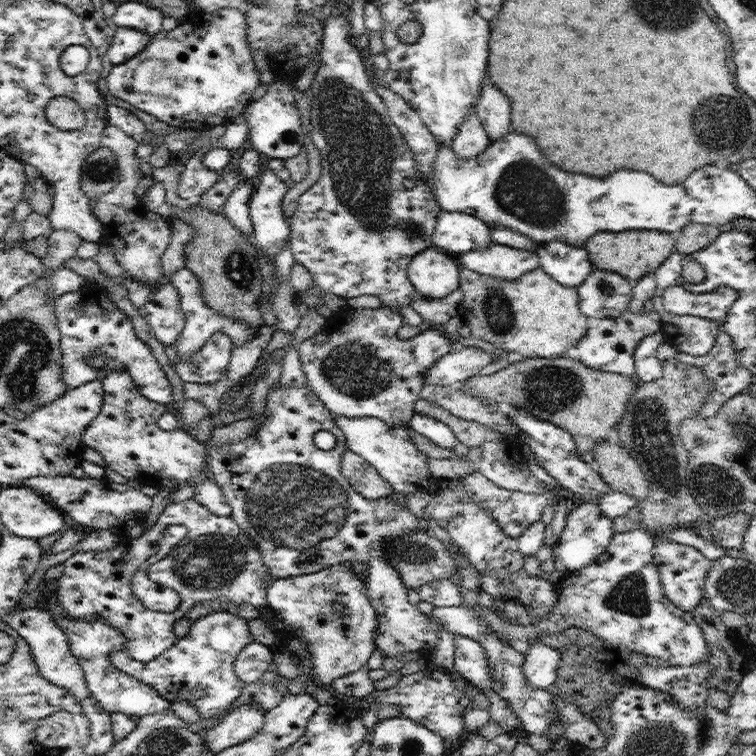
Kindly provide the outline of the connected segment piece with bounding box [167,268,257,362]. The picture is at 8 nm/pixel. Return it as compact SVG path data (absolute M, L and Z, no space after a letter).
M188 268L178 270L178 272L168 278L167 281L169 281L180 293L181 307L185 314L185 327L175 342L177 357L179 358L178 361L189 361L189 358L197 350L200 350L200 347L216 333L223 332L228 336L233 344L232 347L242 346L257 335L249 332L247 322L243 320L238 321L237 318L228 318L223 314L218 314L213 308L206 306L201 297L202 285L200 285L198 277L188 270Z

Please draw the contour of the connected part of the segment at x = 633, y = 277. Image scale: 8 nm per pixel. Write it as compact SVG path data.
M630 229L620 233L598 232L585 242L584 247L593 264L593 269L620 274L633 283L648 274L654 274L675 250L671 233L646 229Z

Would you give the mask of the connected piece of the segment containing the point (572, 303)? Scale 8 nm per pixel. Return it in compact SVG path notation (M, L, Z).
M460 267L458 289L463 290L459 315L468 320L470 335L486 340L486 342L503 348L505 351L519 352L524 357L561 356L564 354L566 346L580 342L589 327L589 317L582 314L580 310L577 289L559 284L540 268L522 275L518 280L510 281Z

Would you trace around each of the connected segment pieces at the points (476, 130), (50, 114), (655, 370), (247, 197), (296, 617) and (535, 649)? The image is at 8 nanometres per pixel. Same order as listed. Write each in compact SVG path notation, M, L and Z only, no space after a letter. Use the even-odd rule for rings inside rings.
M473 110L459 126L458 135L456 135L456 139L452 140L451 148L456 153L456 157L468 161L470 158L482 155L488 149L490 142L478 115Z
M56 96L46 105L48 122L60 130L80 130L85 125L84 111L78 103L67 96Z
M660 330L643 338L636 347L634 360L635 376L638 384L658 380L663 375L663 366L657 357L657 348L666 342L665 334Z
M242 180L238 188L224 203L223 212L226 214L226 219L230 221L238 230L242 231L248 237L253 236L253 224L250 220L249 203L252 197L252 188L255 188L255 183L252 181Z
M342 561L336 563L334 566L331 566L328 569L322 569L315 573L303 574L297 577L280 578L278 580L270 581L267 588L267 606L269 606L269 609L272 611L272 613L274 613L274 617L276 617L278 621L282 621L284 629L281 631L284 634L289 635L289 637L297 638L306 645L306 649L310 653L310 658L312 659L312 670L309 672L309 674L312 675L314 687L318 687L318 689L330 688L332 686L332 682L336 681L336 679L347 676L351 672L364 669L369 662L370 656L372 656L372 654L376 651L376 626L378 626L378 617L376 617L376 611L368 598L367 584L365 583L365 579L361 579L353 571L352 562ZM334 602L344 603L347 607L342 613L338 613L337 610L333 609Z
M539 639L525 656L522 672L530 687L546 690L546 687L555 684L560 665L560 651Z

